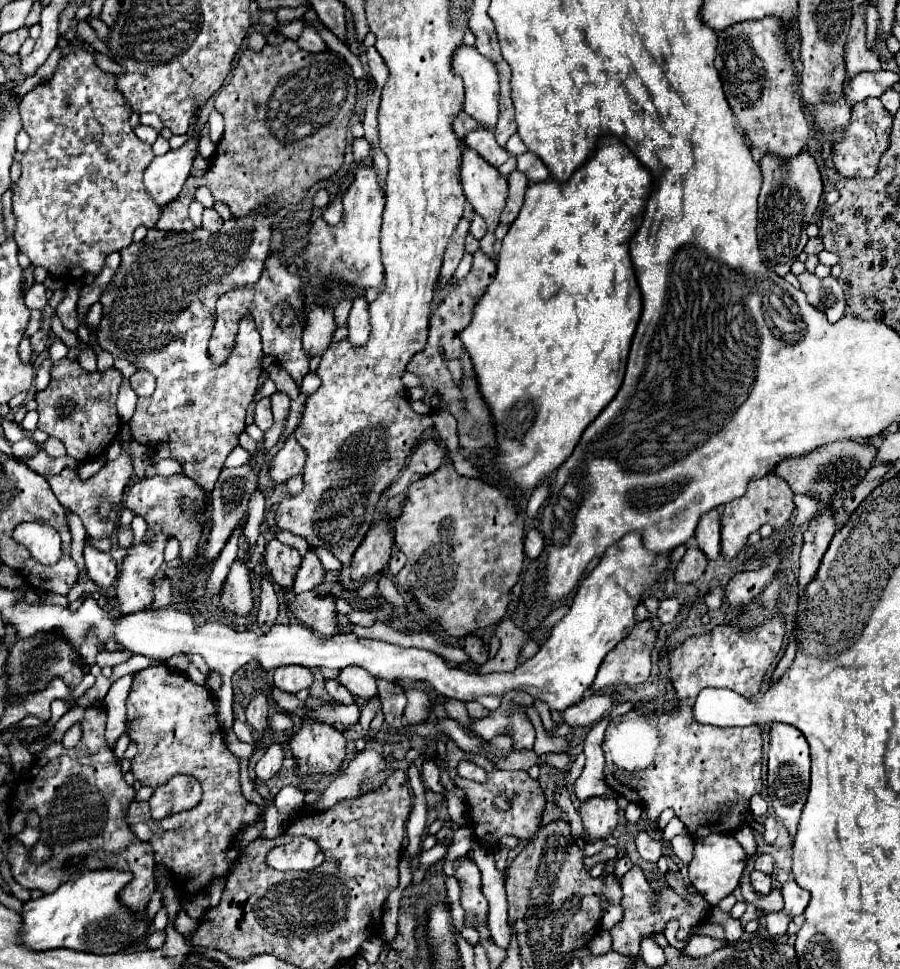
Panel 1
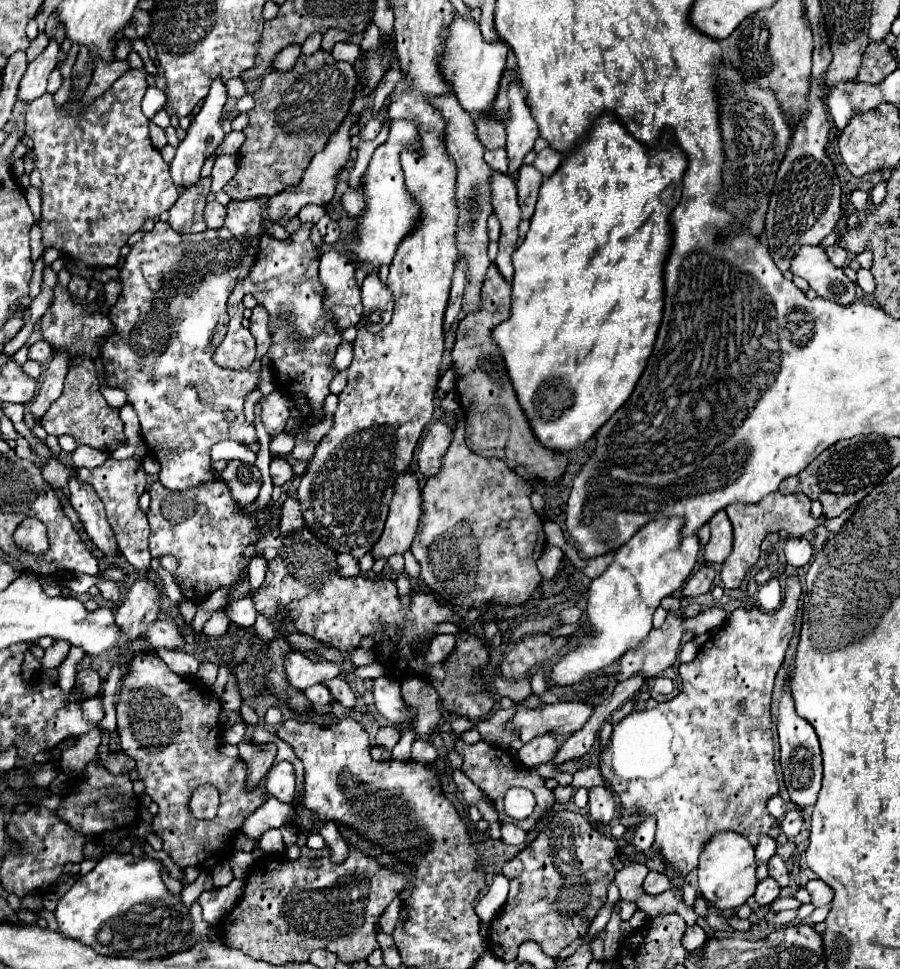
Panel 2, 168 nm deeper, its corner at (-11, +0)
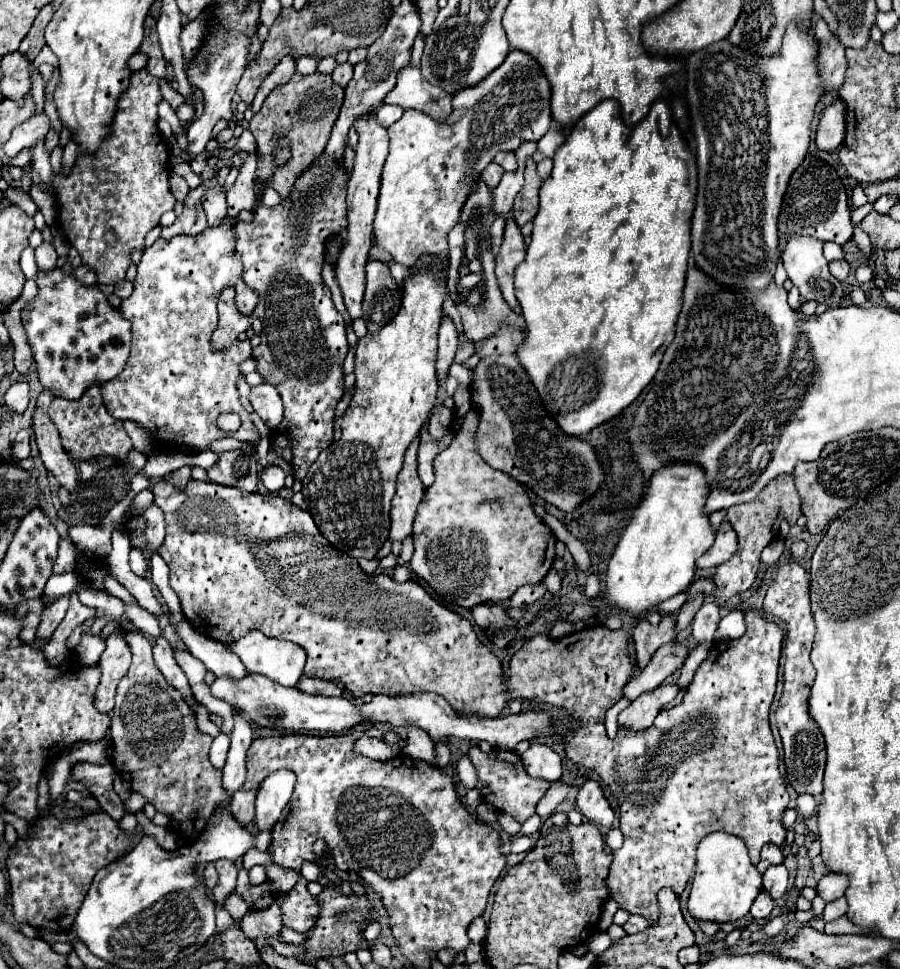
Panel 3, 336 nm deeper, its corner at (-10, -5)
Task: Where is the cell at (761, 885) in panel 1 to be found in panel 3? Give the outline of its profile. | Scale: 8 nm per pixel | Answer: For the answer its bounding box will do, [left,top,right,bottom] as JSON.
[749,890,775,918]

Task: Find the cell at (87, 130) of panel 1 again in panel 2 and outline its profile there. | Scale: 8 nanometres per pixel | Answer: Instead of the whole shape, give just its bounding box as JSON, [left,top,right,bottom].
[26,69,178,267]

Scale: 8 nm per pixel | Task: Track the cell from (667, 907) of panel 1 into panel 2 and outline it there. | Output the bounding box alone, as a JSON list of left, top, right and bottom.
[682,927,708,947]

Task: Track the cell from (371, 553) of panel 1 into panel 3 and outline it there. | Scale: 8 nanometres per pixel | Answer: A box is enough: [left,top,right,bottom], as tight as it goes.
[391,440,425,542]

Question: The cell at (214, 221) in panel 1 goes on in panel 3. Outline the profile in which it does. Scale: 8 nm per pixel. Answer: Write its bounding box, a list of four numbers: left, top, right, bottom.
[203,168,227,226]

